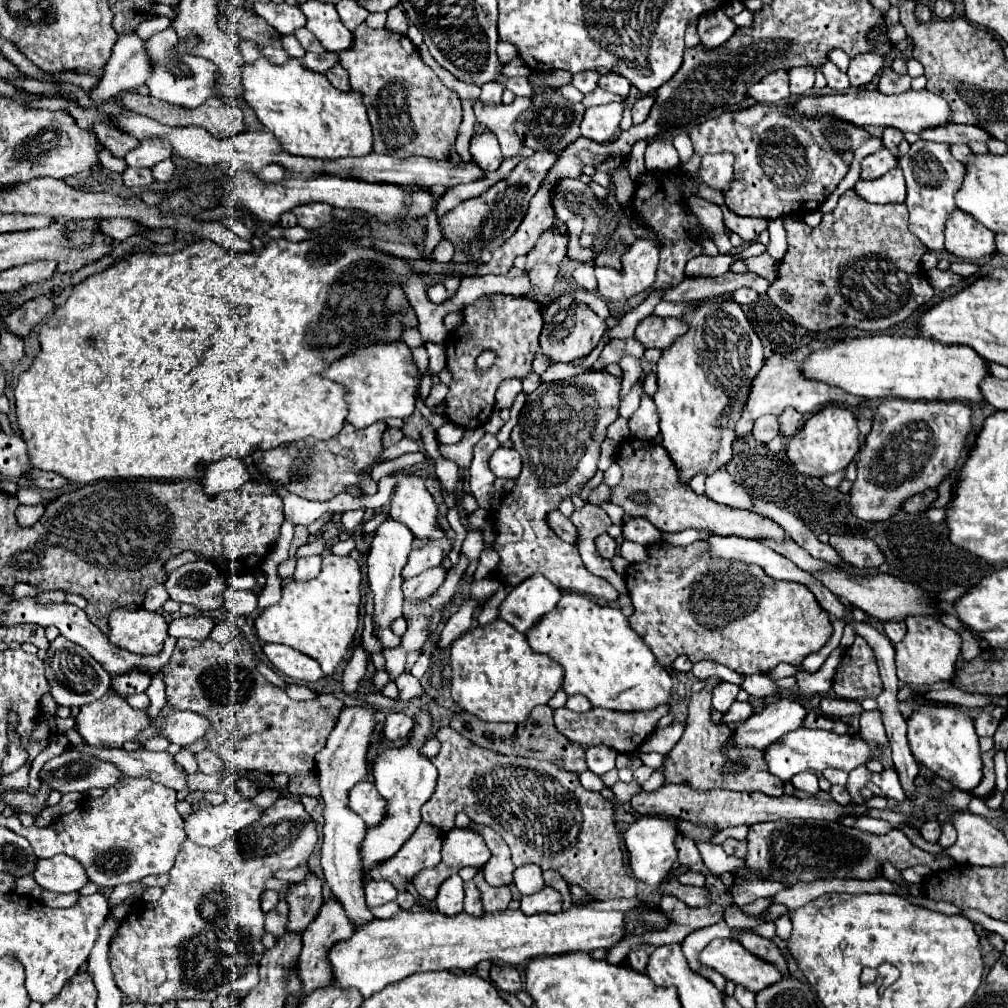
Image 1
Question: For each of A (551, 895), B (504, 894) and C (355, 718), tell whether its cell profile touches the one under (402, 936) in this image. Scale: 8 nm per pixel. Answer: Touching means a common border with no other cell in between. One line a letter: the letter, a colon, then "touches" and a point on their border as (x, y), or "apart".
A: touches (538, 913)
B: touches (497, 911)
C: touches (366, 923)

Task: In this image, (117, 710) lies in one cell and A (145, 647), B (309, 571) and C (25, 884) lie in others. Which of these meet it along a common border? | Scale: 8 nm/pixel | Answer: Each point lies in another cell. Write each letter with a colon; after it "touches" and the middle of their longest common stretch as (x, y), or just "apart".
A: apart
B: apart
C: apart

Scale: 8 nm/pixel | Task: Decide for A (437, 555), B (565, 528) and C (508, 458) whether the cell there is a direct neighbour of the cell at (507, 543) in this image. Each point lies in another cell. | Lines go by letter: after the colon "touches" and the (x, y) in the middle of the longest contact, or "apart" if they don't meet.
A: apart
B: touches (554, 530)
C: touches (521, 461)

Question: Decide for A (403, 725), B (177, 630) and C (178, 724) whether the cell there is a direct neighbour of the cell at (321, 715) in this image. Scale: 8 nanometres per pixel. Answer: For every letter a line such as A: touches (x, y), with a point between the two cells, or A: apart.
A: apart
B: touches (192, 638)
C: touches (201, 714)

